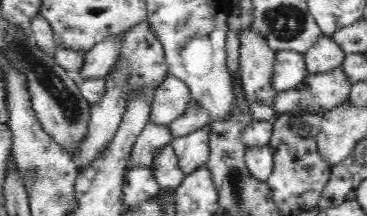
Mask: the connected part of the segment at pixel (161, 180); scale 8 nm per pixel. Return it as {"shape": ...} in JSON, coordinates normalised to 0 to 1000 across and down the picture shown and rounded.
{"shape":[[[466,671],[436,699],[414,769],[439,884],[471,884],[477,894],[510,819],[510,806],[493,787],[482,713]]]}

